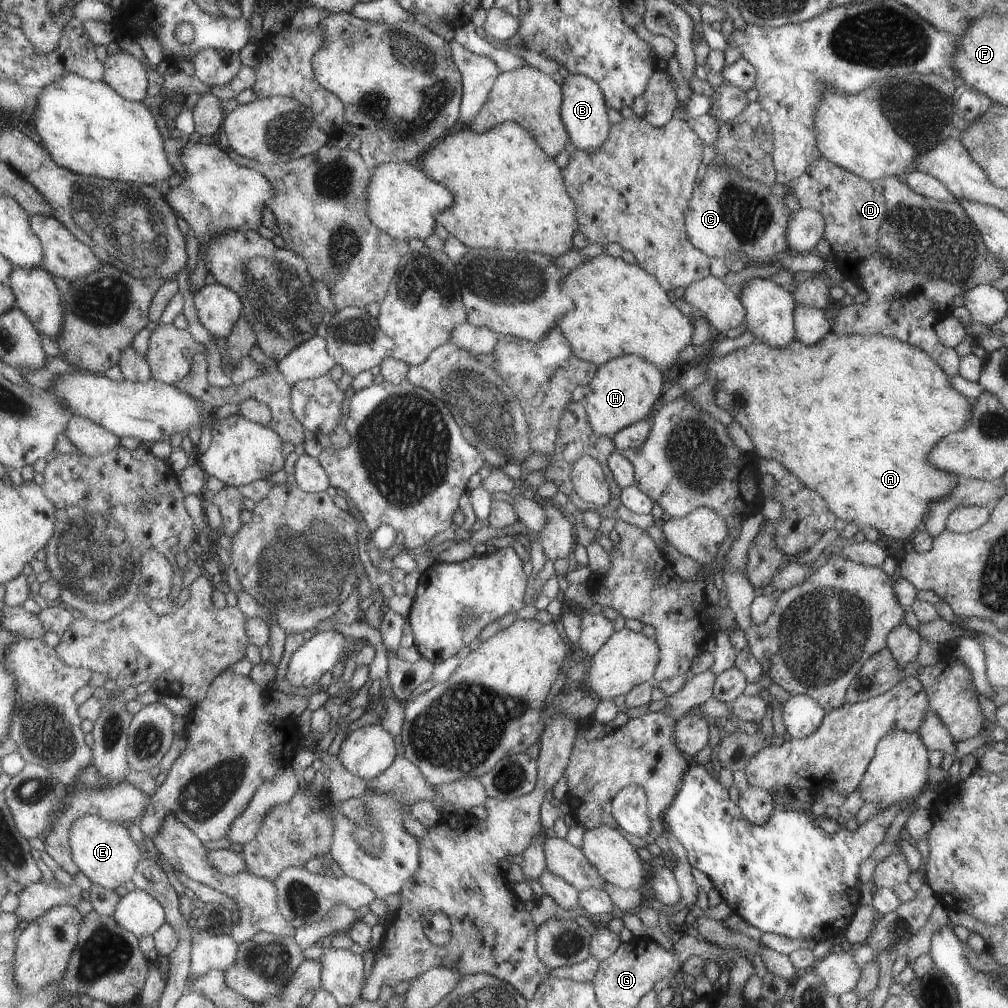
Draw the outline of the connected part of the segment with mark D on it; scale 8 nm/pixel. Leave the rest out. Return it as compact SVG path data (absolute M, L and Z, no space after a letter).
M822 156L814 160L814 163L810 164L810 167L803 171L795 179L791 179L789 183L786 183L786 187L790 191L789 195L795 196L801 209L814 209L819 210L824 218L824 231L822 232L822 238L827 240L831 244L831 252L833 254L847 254L845 262L843 262L843 268L845 270L851 270L855 272L857 280L861 282L863 286L862 290L866 293L868 300L863 304L853 303L850 306L839 306L838 315L831 322L831 332L838 334L839 336L848 334L858 335L881 335L884 337L893 337L894 339L906 342L913 345L915 348L921 349L926 352L937 362L938 367L947 376L952 377L958 374L958 363L961 358L955 354L955 350L943 346L934 331L936 325L943 323L945 312L951 309L951 299L957 294L961 295L963 291L973 288L978 284L990 284L997 278L1001 277L1004 273L1003 266L998 261L997 257L986 247L982 240L980 232L973 224L972 220L966 215L965 210L961 208L955 201L936 201L935 199L928 199L921 195L914 193L909 188L902 178L897 176L886 176L887 178L878 178L875 180L863 180L863 177L855 176L855 173L849 172L847 169L841 168L839 165L824 159Z

